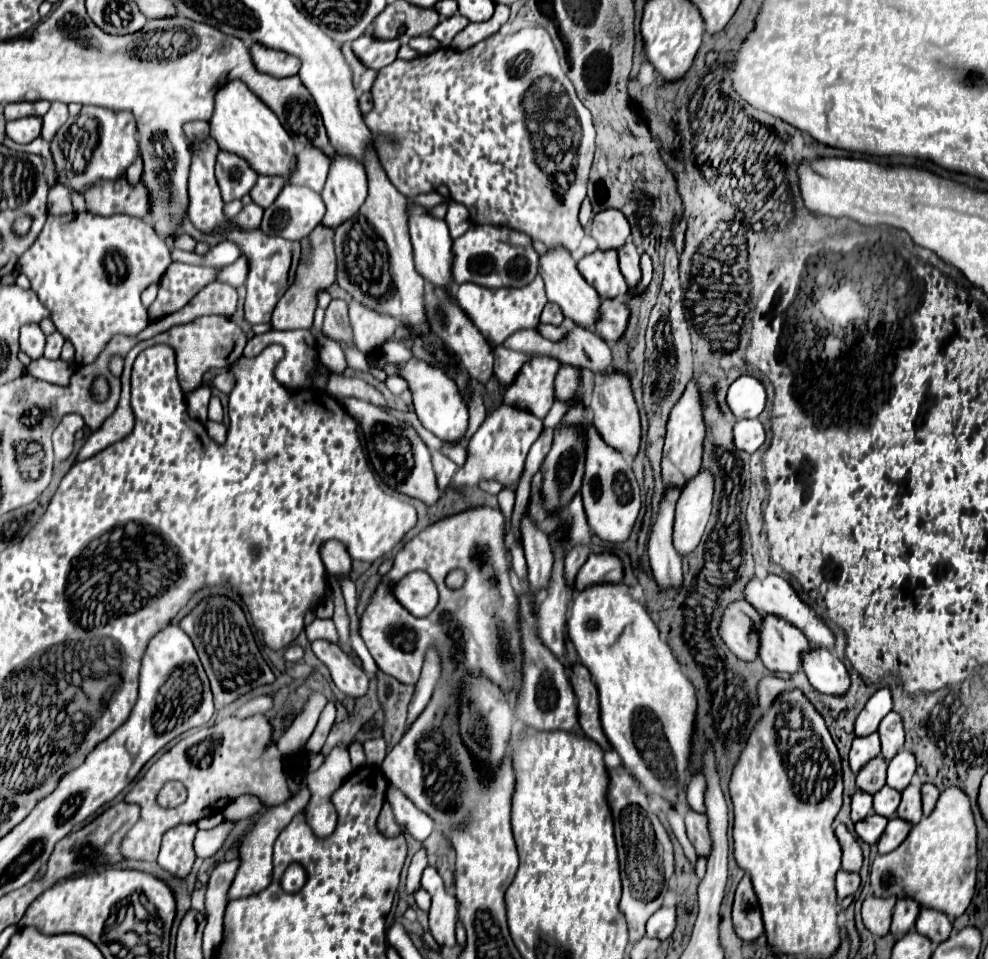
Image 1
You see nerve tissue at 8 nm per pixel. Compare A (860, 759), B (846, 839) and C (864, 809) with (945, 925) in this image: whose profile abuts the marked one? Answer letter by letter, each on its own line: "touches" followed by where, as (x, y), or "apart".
A: apart
B: apart
C: apart

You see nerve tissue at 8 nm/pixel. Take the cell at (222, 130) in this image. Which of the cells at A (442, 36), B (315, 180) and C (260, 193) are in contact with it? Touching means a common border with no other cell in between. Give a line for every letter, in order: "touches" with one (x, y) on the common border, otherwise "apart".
A: apart
B: touches (294, 165)
C: touches (274, 176)

